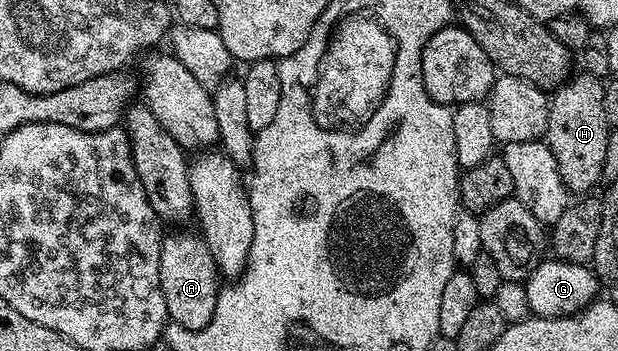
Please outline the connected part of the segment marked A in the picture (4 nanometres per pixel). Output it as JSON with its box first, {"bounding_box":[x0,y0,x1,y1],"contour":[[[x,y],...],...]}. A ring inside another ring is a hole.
{"bounding_box":[159,234,219,330],"contour":[[[169,234],[161,239],[159,284],[167,304],[169,322],[188,330],[205,330],[215,314],[219,271],[204,237],[193,234]]]}

